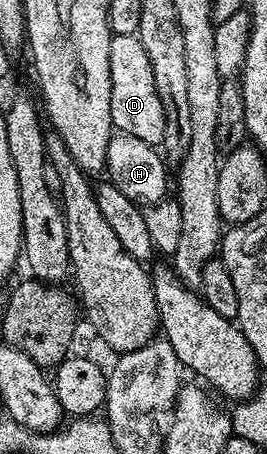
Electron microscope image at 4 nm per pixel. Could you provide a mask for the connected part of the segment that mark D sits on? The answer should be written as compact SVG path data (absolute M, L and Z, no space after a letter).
M114 35L110 40L110 76L112 77L112 121L114 131L140 137L145 143L161 144L164 137L164 105L160 105L160 93L156 93L156 81L152 78L152 61L144 53L137 35Z

